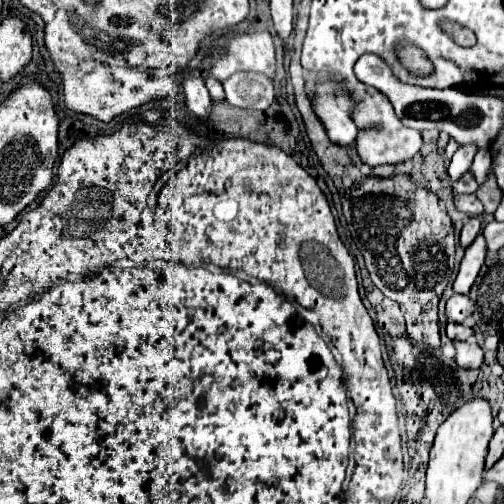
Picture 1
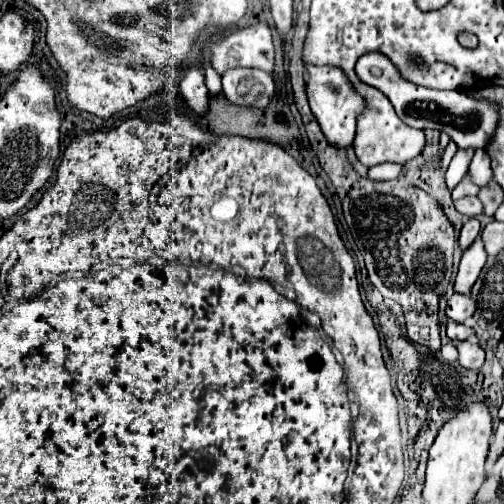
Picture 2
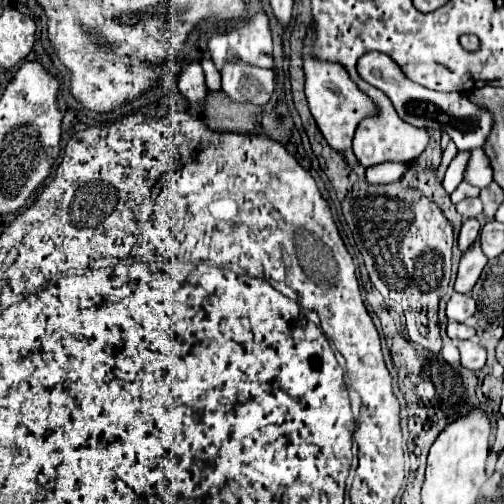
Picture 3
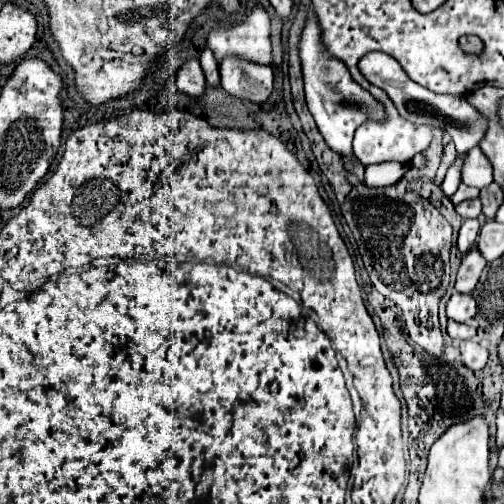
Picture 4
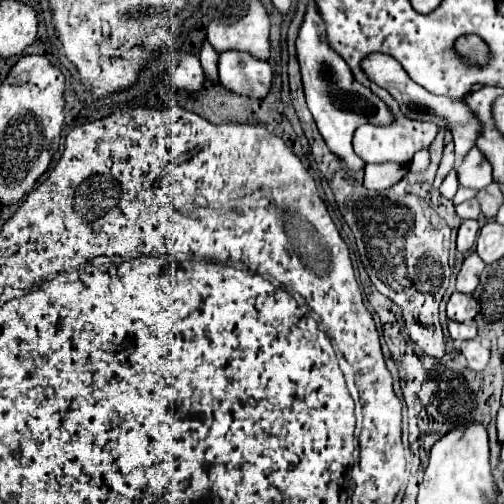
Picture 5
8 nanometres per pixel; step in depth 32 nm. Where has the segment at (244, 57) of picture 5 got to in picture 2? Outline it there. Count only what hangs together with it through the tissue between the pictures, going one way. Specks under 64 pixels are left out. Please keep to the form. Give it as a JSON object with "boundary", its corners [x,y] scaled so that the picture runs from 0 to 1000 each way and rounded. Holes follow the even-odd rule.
{"boundary":[[[468,135],[440,155],[444,190],[468,210],[528,214],[544,190],[540,147],[492,135]]]}

